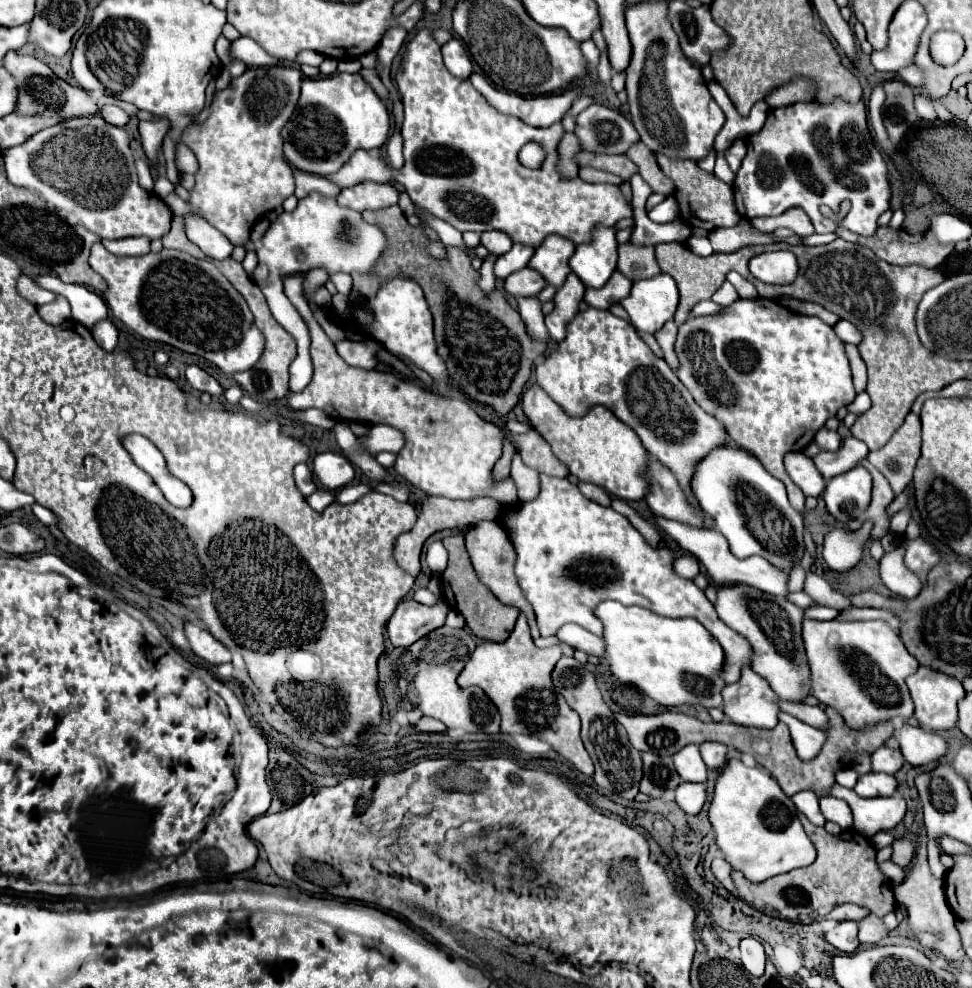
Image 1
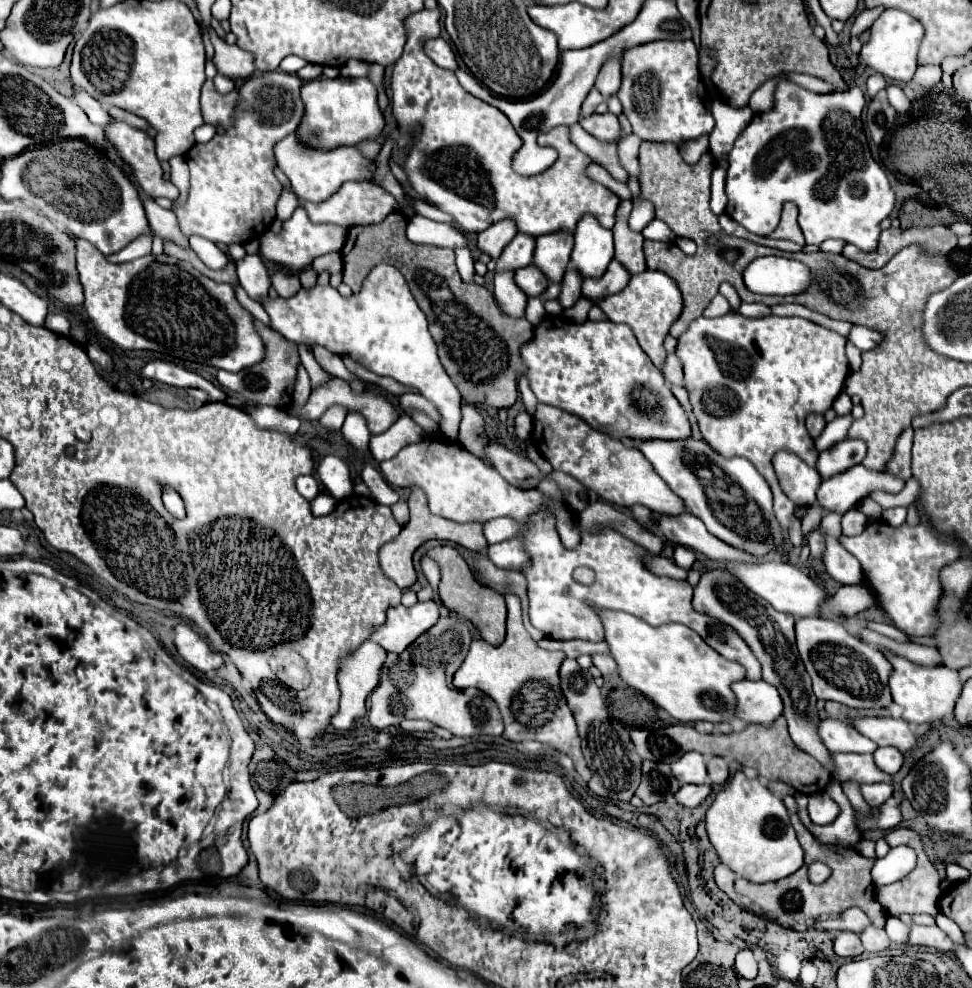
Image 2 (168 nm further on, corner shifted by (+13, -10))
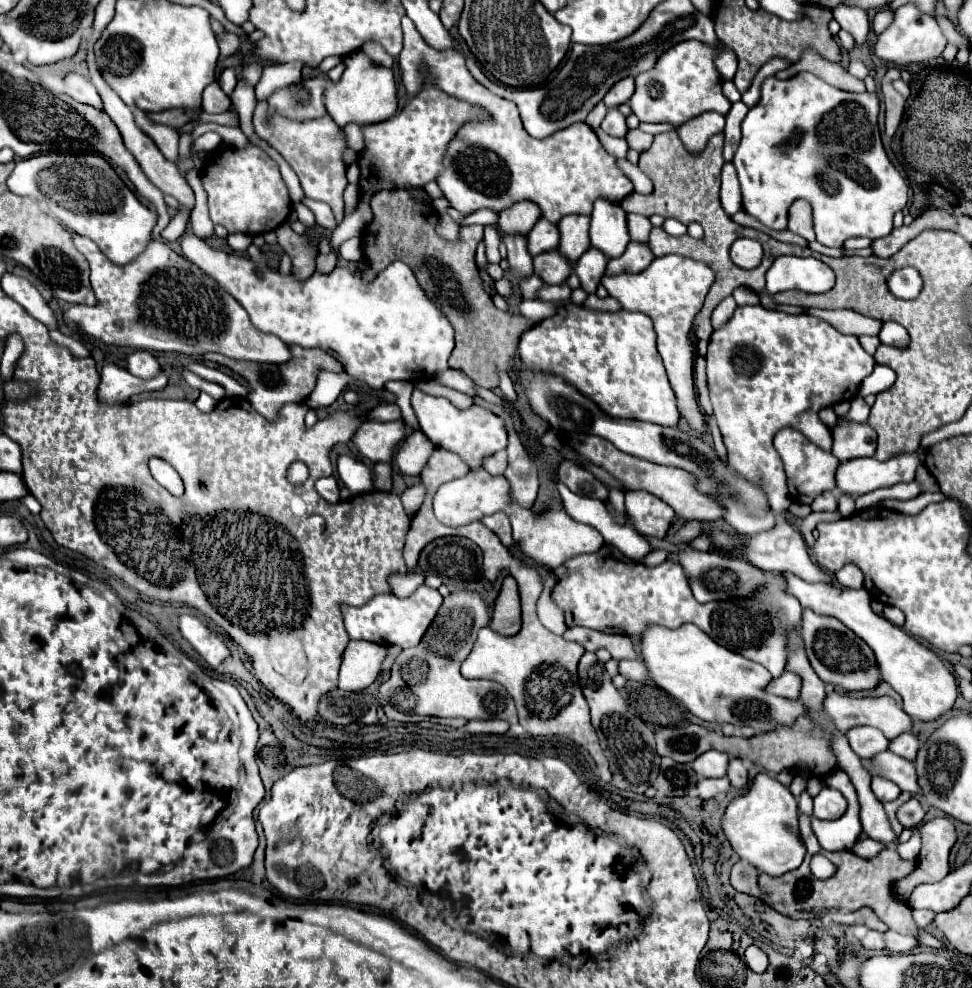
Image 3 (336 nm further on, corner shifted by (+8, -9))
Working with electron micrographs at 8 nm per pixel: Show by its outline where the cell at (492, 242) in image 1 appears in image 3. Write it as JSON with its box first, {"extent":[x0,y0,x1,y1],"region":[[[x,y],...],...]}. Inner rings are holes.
{"extent":[496,200,540,236],"region":[[[524,200],[524,202],[516,202],[512,208],[500,212],[496,226],[502,234],[522,234],[524,236],[532,230],[532,226],[538,222],[538,218],[540,218],[538,206]]]}

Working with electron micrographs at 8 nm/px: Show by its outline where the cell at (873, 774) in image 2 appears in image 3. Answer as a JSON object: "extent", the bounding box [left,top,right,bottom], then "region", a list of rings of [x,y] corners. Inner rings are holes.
{"extent":[870,750,920,794],"region":[[[884,750],[876,756],[870,758],[872,766],[874,766],[874,776],[880,776],[880,778],[886,778],[886,780],[892,780],[894,784],[898,784],[904,792],[912,792],[912,794],[918,794],[920,788],[918,788],[918,782],[916,782],[916,768],[914,768],[914,762],[910,760],[902,760],[900,756]]]}

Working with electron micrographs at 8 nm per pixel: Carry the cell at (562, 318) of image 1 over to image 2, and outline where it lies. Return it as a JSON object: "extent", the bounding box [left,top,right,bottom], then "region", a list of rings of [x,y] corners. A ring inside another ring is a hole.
{"extent":[559,267,583,307],"region":[[[569,267],[563,277],[561,295],[559,295],[559,301],[563,307],[573,307],[577,303],[577,299],[581,297],[581,283],[583,283],[583,277],[579,275],[579,271]]]}

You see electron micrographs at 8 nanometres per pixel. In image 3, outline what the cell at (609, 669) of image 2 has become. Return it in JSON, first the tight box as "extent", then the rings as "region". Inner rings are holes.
{"extent":[618,660,648,680],"region":[[[620,660],[618,672],[628,680],[646,680],[648,672],[640,660]]]}

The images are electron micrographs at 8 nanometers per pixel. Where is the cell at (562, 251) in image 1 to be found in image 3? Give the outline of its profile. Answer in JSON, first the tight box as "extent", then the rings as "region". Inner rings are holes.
{"extent":[558,216,590,264],"region":[[[564,216],[560,220],[558,230],[560,230],[560,244],[558,252],[566,256],[570,264],[574,264],[588,248],[590,248],[590,238],[588,238],[588,216]]]}

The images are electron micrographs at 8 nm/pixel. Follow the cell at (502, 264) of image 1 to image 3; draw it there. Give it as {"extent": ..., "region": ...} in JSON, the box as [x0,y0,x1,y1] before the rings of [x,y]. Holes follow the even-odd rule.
{"extent":[526,218,560,256],"region":[[[540,218],[536,226],[526,234],[526,242],[528,242],[526,248],[532,256],[538,256],[542,252],[554,250],[558,246],[558,240],[560,240],[560,234],[556,224],[550,224],[548,220]]]}

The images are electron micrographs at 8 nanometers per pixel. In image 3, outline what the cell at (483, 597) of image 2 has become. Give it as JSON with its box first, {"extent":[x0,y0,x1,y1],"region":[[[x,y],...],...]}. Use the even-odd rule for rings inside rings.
{"extent":[490,576,520,636],"region":[[[512,576],[504,578],[500,596],[494,602],[490,628],[502,636],[514,636],[520,630],[520,596]]]}

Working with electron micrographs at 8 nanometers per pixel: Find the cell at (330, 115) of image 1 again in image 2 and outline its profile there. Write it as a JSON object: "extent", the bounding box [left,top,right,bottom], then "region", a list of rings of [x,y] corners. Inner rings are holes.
{"extent":[297,77,385,149],"region":[[[319,77],[303,85],[301,97],[303,97],[303,103],[307,105],[307,113],[297,133],[299,133],[299,139],[303,139],[303,143],[315,145],[317,149],[357,145],[359,141],[375,139],[385,127],[385,117],[377,105],[377,89],[367,77],[359,77],[359,79]]]}

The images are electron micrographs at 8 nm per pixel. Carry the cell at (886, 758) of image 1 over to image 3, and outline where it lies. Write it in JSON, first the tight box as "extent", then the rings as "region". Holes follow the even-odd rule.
{"extent":[888,732,920,760],"region":[[[910,732],[900,734],[898,738],[894,738],[894,740],[888,744],[888,750],[890,750],[890,752],[896,752],[898,756],[902,756],[902,758],[906,758],[906,760],[914,760],[918,748],[920,748],[920,744],[918,744],[916,736],[910,734]]]}

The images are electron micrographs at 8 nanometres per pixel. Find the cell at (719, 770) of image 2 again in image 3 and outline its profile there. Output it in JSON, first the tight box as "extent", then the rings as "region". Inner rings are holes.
{"extent":[728,758,748,788],"region":[[[730,758],[730,762],[728,762],[728,780],[730,780],[730,784],[734,786],[734,788],[744,788],[744,784],[748,782],[748,770],[746,770],[746,766],[744,766],[744,762],[740,760],[740,758]]]}

